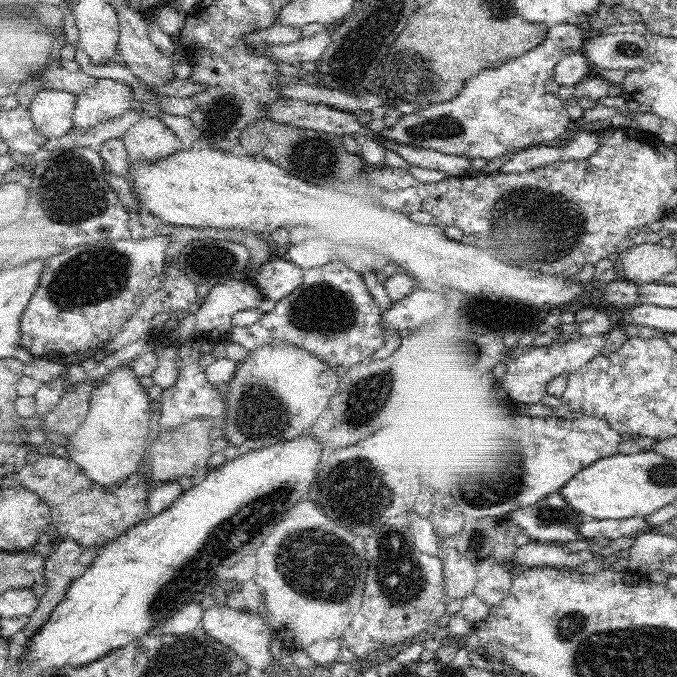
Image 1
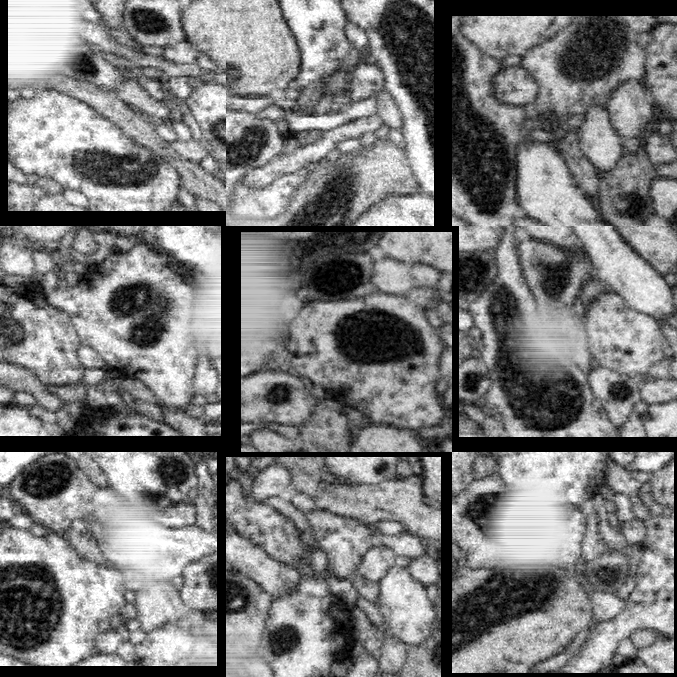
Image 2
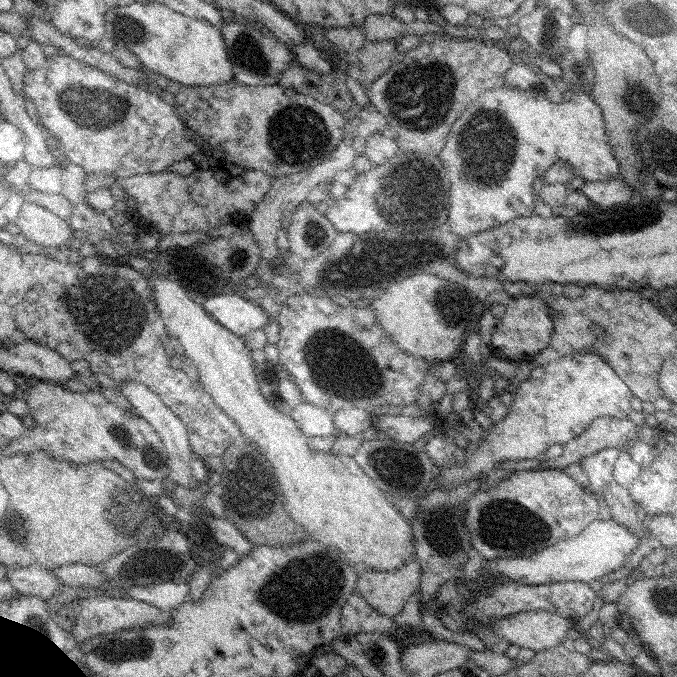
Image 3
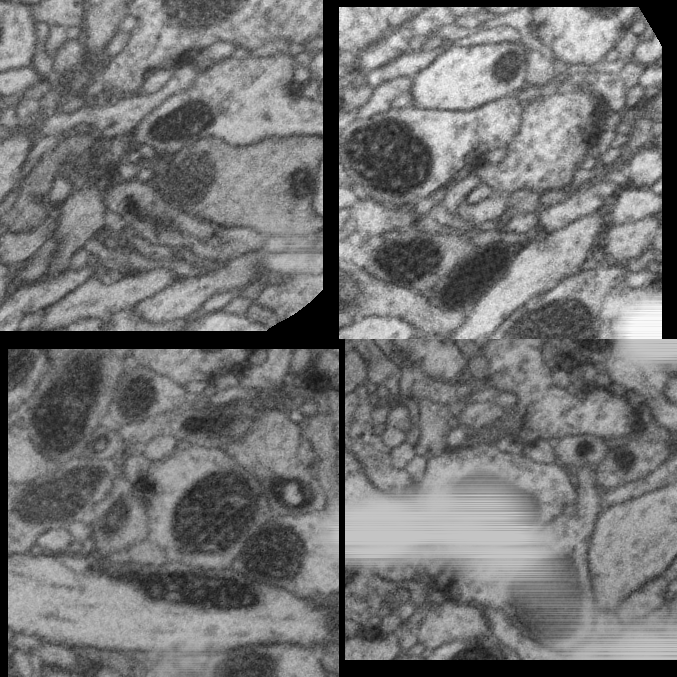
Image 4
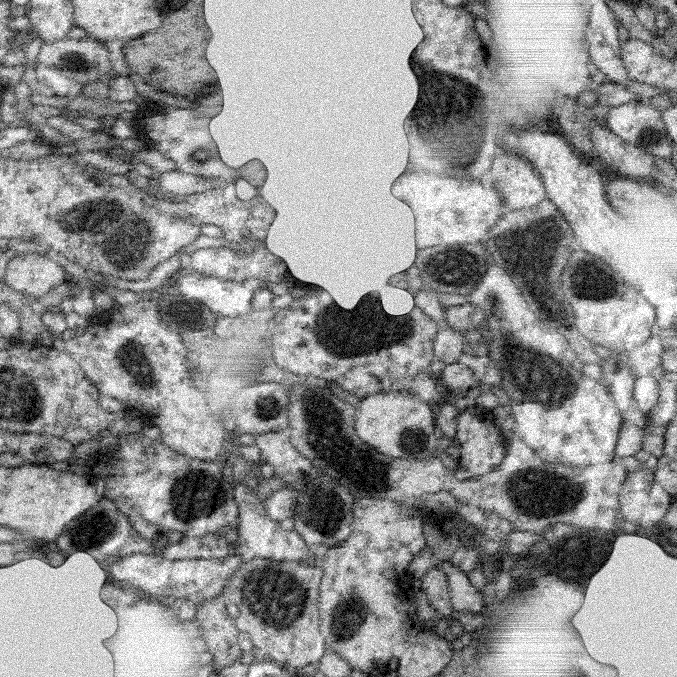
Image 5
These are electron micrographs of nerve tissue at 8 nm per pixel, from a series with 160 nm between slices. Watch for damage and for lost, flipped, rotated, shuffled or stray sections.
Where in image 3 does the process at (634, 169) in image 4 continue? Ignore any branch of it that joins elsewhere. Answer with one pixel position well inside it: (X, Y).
(6, 140)

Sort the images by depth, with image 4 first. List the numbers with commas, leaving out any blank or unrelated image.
4, 1, 3, 5, 2

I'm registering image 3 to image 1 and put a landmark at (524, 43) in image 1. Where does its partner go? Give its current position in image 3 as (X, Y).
(18, 479)

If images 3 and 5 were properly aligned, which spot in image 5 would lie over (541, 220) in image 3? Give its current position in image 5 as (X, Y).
(441, 551)

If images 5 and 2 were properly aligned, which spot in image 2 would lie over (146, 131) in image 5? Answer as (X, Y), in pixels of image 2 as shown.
(190, 88)

